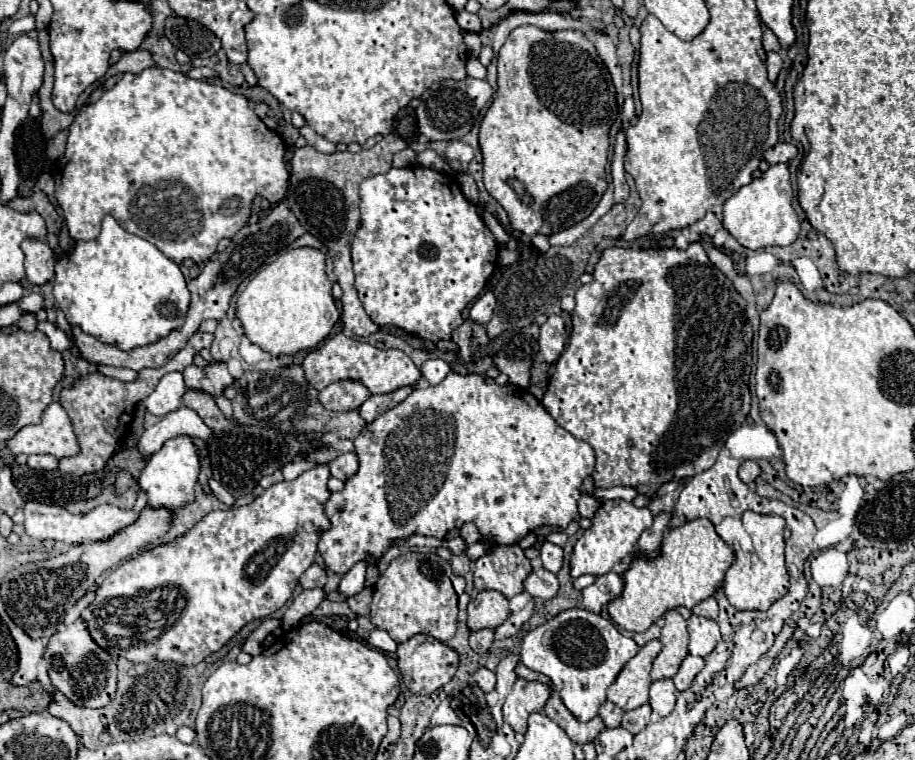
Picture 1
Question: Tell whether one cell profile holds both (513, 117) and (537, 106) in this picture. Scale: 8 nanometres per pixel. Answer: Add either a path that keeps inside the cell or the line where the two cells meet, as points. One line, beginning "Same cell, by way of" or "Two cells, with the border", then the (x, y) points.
Same cell, by way of (520, 118), (522, 103)

